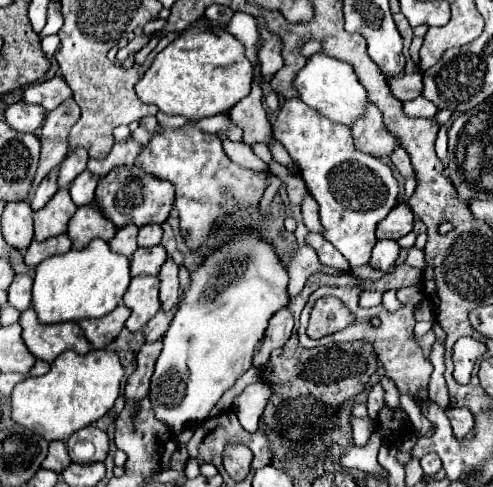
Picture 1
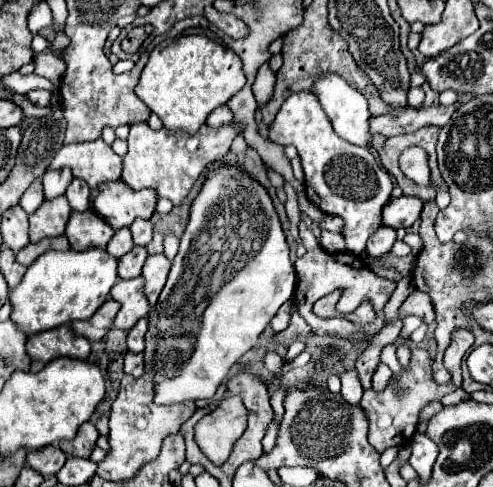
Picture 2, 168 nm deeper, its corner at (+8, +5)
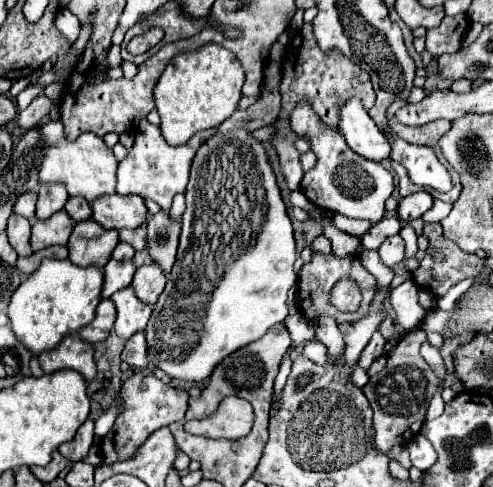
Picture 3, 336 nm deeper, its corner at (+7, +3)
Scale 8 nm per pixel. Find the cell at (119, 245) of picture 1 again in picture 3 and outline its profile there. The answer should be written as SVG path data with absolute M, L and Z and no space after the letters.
M121 241L121 243L117 245L117 249L113 251L111 257L121 261L121 259L133 259L133 255L135 255L135 249L133 249L129 243L123 243L123 241Z

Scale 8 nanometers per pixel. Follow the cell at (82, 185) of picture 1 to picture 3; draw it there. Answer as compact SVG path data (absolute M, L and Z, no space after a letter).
M69 197L65 211L73 221L85 221L91 217L91 205L85 201L85 197Z

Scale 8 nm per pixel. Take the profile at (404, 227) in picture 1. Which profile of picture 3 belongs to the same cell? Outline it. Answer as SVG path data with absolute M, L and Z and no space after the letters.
M419 191L419 193L413 193L413 195L407 195L399 201L399 207L397 207L397 217L405 223L411 223L413 219L419 219L423 217L423 213L433 205L433 197L427 193L427 191Z

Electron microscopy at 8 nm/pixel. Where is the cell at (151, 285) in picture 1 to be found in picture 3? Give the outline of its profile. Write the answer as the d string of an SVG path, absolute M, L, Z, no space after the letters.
M125 287L113 293L111 299L117 307L117 321L115 321L117 335L129 339L133 333L143 331L147 327L151 317L151 307L133 293L133 287Z

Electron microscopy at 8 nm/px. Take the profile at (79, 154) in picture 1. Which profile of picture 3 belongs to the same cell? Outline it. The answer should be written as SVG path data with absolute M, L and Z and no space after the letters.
M41 185L39 187L39 199L37 199L37 217L47 219L53 213L61 211L67 201L65 185Z

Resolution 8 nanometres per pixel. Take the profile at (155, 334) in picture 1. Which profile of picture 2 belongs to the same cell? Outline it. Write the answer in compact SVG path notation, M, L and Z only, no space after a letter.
M140 319L130 331L128 331L128 351L130 353L142 353L144 351L144 335L148 329L148 321Z

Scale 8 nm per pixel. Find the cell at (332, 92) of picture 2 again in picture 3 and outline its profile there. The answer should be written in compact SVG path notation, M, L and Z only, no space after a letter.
M351 97L339 109L339 131L345 137L347 145L361 157L371 161L383 161L389 157L391 147L385 135L377 129L359 99Z

